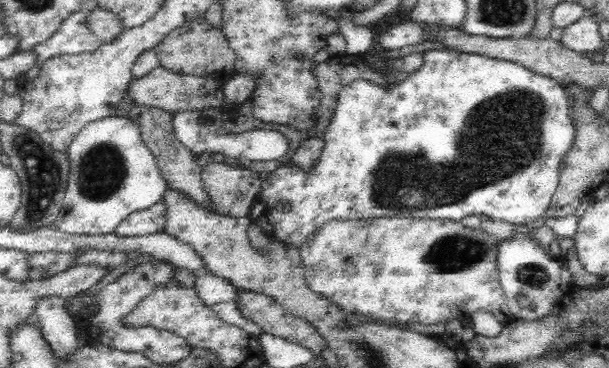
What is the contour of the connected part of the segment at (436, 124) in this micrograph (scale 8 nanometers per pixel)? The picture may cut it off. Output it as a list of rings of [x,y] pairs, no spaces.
[[[447,49],[427,50],[423,53],[421,67],[397,84],[391,83],[383,86],[365,79],[357,79],[341,88],[337,95],[333,117],[322,136],[324,145],[317,163],[305,171],[289,161],[275,171],[269,172],[267,178],[261,181],[260,193],[256,195],[248,217],[251,223],[261,227],[271,240],[292,245],[297,249],[300,249],[305,240],[329,220],[360,220],[376,217],[446,219],[460,222],[467,215],[487,215],[491,219],[507,221],[517,226],[544,225],[560,239],[573,239],[578,228],[579,217],[574,214],[563,218],[545,216],[560,182],[561,160],[572,147],[574,136],[577,135],[574,121],[570,117],[570,98],[565,87],[565,84],[556,79],[533,73],[530,69],[512,61],[489,56],[478,57],[473,53],[461,53]]]

